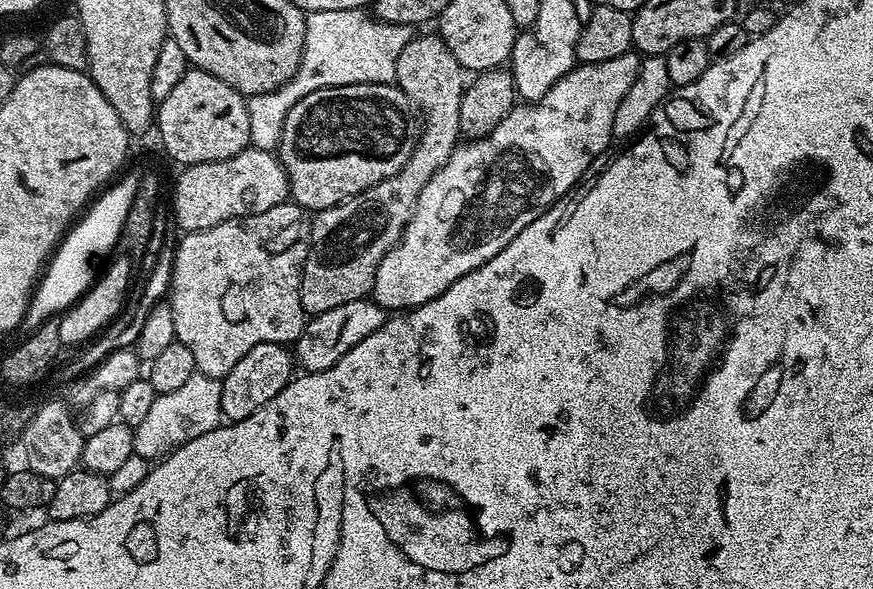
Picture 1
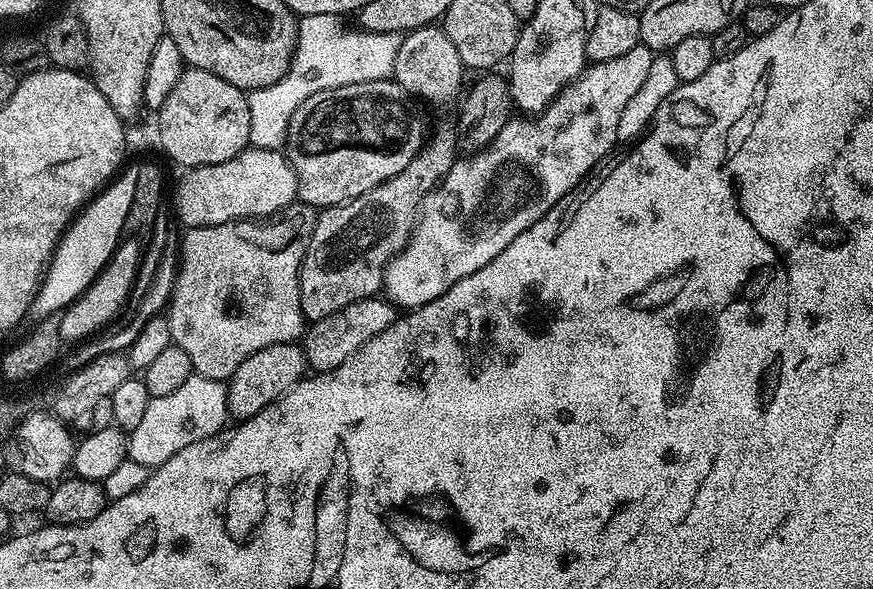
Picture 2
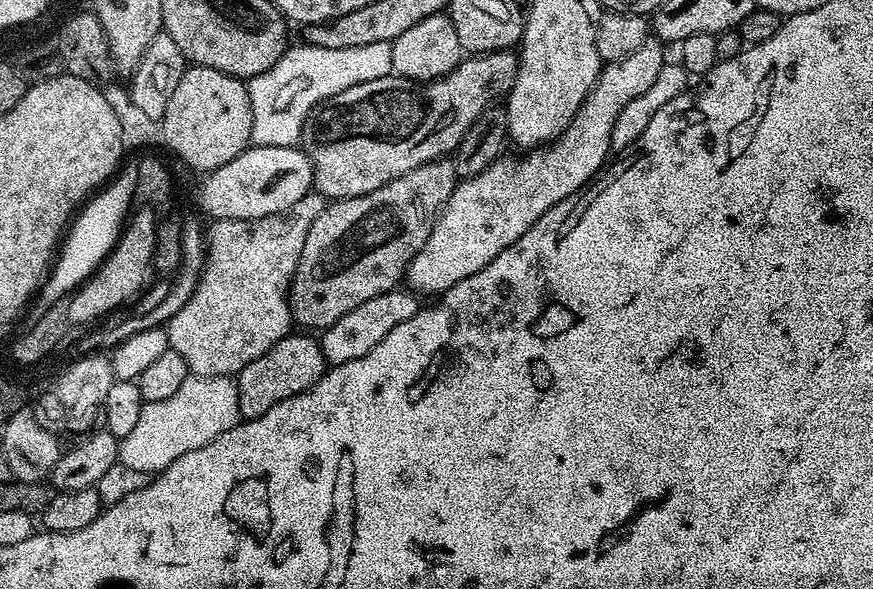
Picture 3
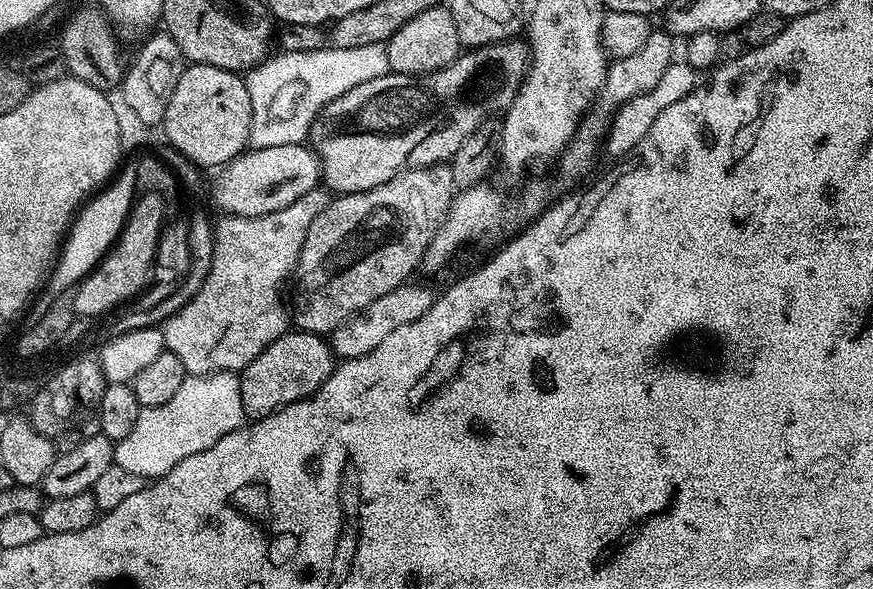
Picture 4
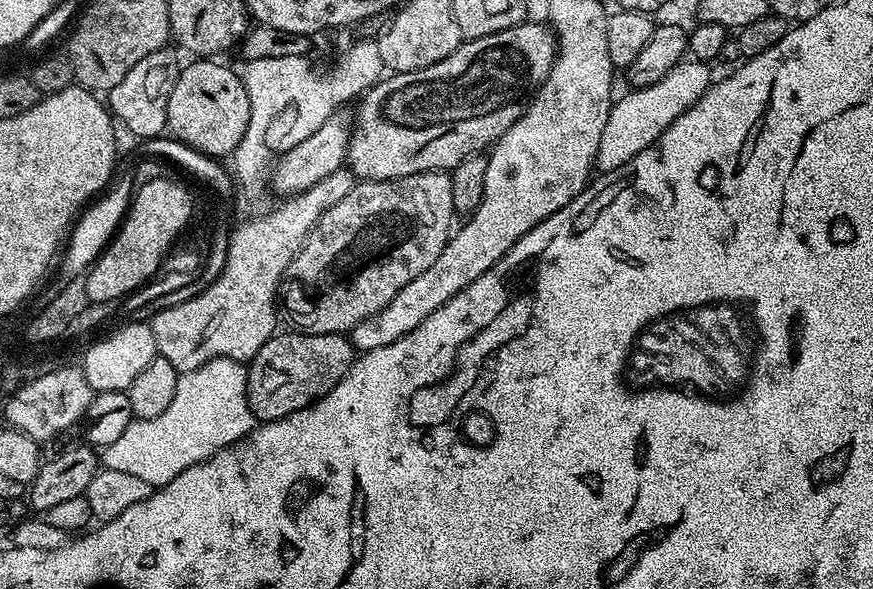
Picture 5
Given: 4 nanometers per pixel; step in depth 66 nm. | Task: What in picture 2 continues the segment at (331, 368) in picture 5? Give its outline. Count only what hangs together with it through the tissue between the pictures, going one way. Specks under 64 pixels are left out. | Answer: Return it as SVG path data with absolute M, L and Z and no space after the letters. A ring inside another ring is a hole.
M296 342L266 346L250 354L250 358L246 358L246 362L242 362L242 366L234 370L231 380L227 381L229 417L239 422L258 414L263 408L270 406L270 402L286 394L299 380L304 379L307 368L308 357L304 355L303 347Z

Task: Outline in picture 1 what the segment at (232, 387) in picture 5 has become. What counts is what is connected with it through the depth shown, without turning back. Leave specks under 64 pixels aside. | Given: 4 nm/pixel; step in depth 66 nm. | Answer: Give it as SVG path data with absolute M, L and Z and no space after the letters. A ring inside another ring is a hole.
M197 374L171 394L156 397L154 406L150 406L146 413L146 419L133 431L132 451L149 462L156 462L174 449L181 448L186 442L220 427L221 423L222 383L215 376Z

